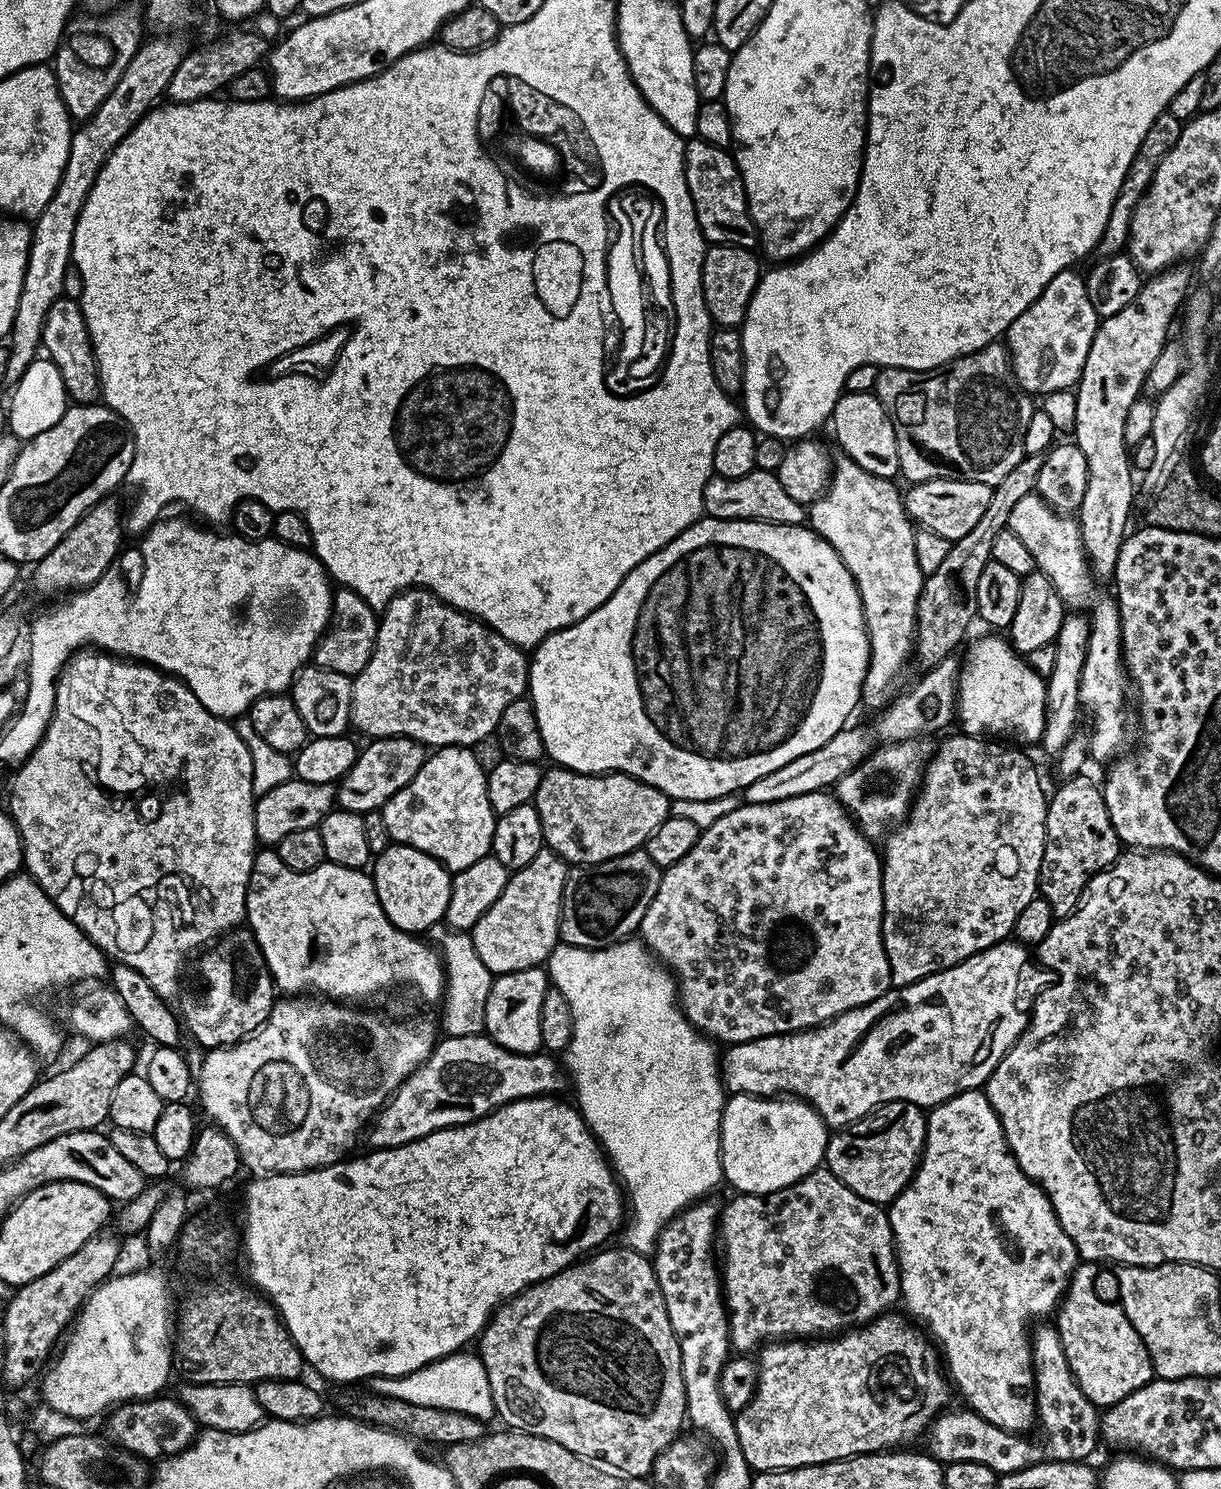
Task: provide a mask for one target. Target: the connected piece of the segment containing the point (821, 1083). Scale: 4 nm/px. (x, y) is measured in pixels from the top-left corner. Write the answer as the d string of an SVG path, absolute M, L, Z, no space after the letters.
M1001 942L975 952L953 968L944 968L913 984L893 986L874 1002L846 1010L817 1028L727 1045L720 1056L720 1079L732 1094L769 1098L791 1094L802 1099L832 1130L846 1128L881 1104L895 1100L935 1106L959 1092L979 1089L1030 1023L1025 1009L1023 1012L1016 1005L1020 971L1028 952L1019 942Z

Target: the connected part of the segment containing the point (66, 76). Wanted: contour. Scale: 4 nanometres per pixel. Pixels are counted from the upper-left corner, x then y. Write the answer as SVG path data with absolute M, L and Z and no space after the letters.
M132 4L110 8L99 14L77 15L69 20L64 36L56 48L54 71L60 87L60 96L64 100L69 117L76 122L90 119L94 110L98 110L98 106L106 102L110 90L118 86L122 70L130 66L130 58L134 58L146 36L146 20L141 9L139 12Z

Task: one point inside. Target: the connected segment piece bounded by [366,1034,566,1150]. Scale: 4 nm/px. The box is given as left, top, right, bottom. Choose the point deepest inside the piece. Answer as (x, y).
(465, 1078)

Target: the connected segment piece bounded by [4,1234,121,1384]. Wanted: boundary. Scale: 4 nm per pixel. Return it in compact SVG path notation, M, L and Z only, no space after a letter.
M104 1235L91 1236L81 1248L74 1250L74 1254L58 1262L56 1268L51 1268L46 1274L42 1274L42 1278L34 1278L34 1282L19 1285L13 1291L16 1293L13 1294L12 1301L4 1308L4 1376L10 1383L24 1384L36 1371L39 1373L45 1367L49 1359L48 1351L52 1347L53 1349L57 1347L58 1341L65 1335L66 1329L71 1325L76 1313L80 1311L80 1305L87 1300L95 1288L117 1271L116 1259L120 1256L119 1238L121 1237Z

